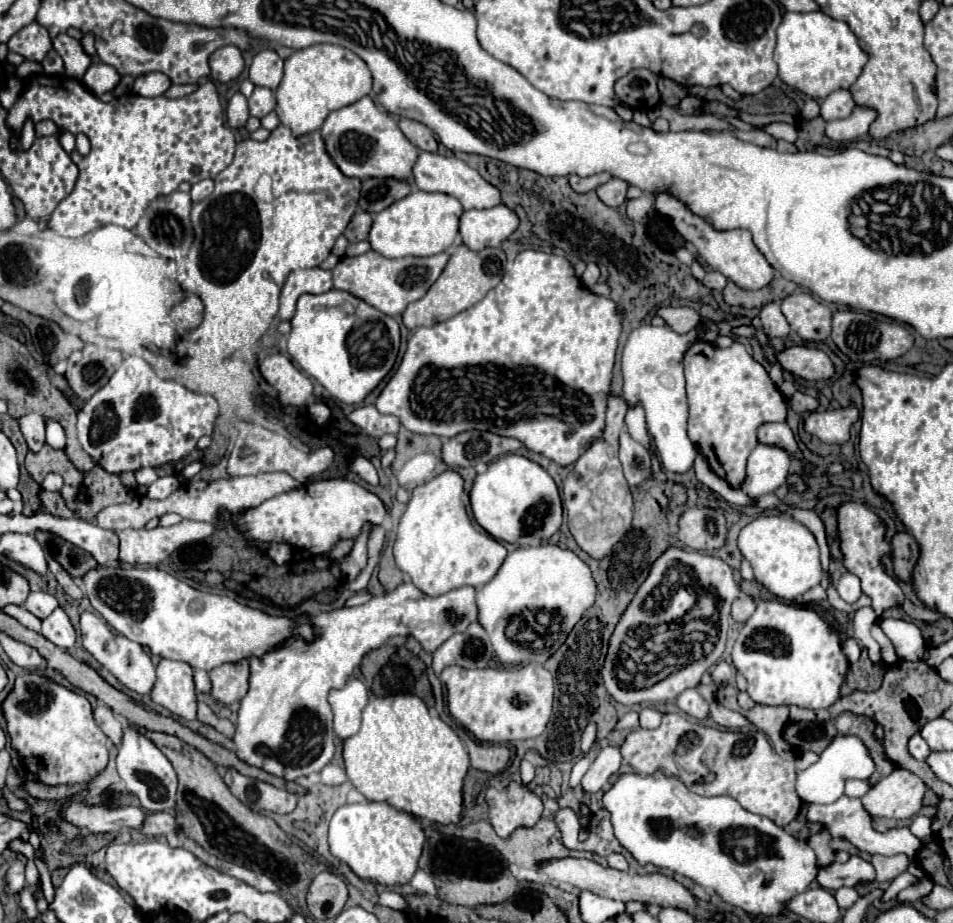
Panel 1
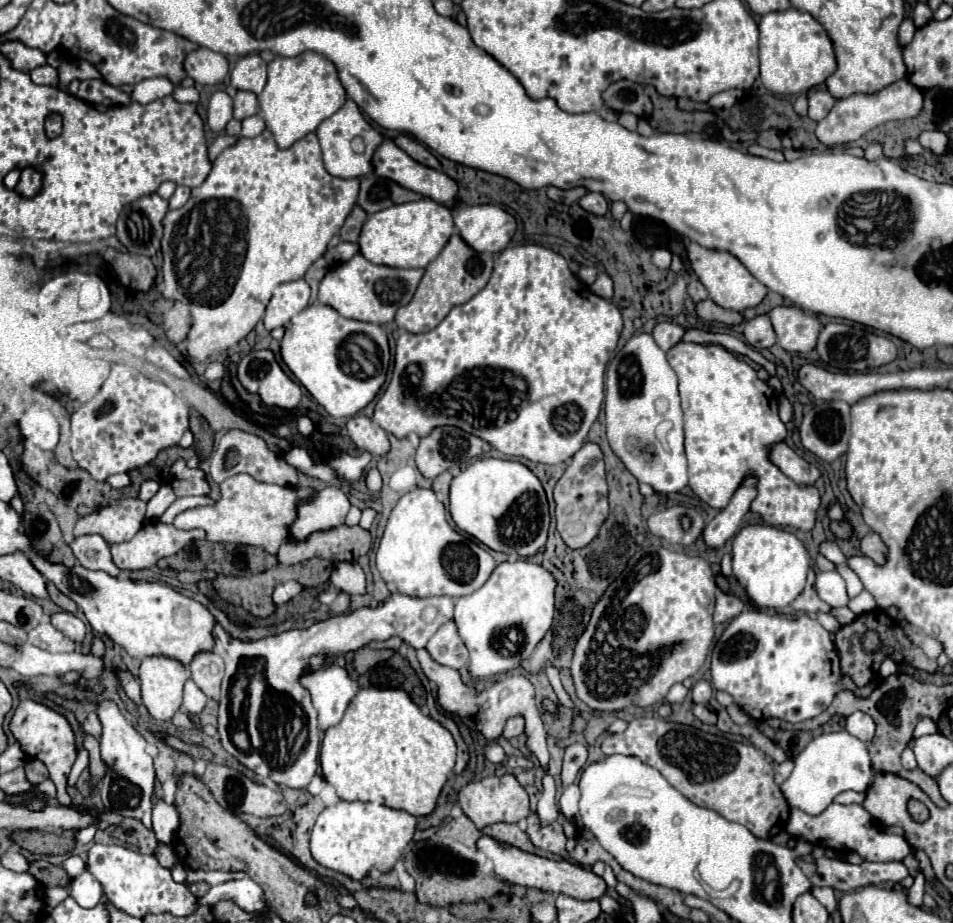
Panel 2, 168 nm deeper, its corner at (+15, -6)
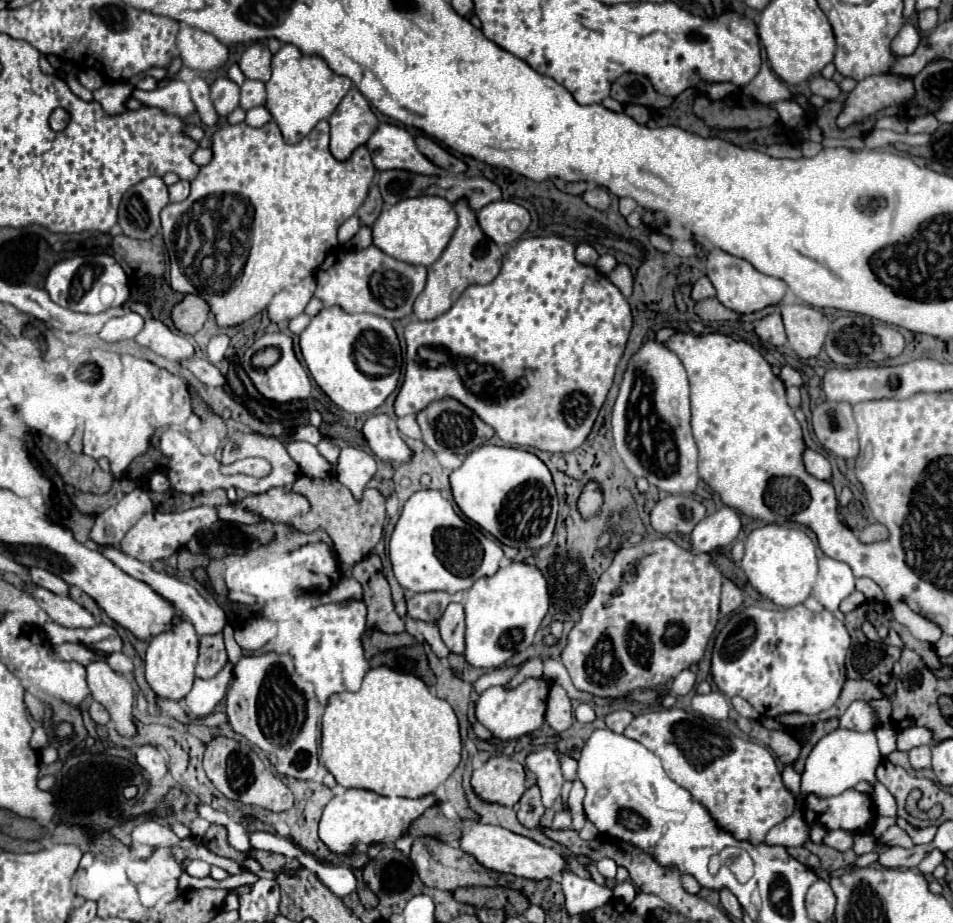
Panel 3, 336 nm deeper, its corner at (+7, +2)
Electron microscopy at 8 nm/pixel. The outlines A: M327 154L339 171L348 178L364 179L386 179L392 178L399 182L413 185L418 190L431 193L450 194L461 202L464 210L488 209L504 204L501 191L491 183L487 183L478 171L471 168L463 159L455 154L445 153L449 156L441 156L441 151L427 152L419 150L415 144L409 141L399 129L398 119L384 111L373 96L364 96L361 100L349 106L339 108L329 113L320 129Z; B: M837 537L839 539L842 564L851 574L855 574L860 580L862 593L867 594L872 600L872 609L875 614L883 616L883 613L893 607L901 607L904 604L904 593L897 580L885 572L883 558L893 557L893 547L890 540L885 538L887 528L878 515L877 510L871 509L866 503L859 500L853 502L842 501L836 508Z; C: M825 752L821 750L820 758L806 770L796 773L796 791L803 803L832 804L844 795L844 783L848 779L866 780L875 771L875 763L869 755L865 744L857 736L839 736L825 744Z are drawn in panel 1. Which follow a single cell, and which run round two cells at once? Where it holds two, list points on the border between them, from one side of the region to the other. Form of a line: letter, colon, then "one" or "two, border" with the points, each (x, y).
A: two, border (420, 150), (412, 167), (413, 184)
B: one
C: one

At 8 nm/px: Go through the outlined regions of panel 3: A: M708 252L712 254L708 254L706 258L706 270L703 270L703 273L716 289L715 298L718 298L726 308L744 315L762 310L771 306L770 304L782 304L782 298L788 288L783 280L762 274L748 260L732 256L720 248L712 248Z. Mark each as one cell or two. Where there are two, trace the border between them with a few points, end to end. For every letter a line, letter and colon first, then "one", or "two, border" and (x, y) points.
A: one

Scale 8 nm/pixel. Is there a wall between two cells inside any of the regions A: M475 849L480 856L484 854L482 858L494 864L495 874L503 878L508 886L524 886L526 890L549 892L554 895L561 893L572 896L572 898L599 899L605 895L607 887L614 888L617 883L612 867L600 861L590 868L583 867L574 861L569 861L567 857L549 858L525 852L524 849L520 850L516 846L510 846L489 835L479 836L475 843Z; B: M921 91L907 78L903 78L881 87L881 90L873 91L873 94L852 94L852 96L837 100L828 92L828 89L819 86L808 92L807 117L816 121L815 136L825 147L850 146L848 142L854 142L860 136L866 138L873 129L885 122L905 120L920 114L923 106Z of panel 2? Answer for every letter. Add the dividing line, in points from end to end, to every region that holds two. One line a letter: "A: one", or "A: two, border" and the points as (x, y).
A: two, border (590, 867), (598, 877), (606, 887)
B: two, border (835, 99), (828, 112), (817, 123)

